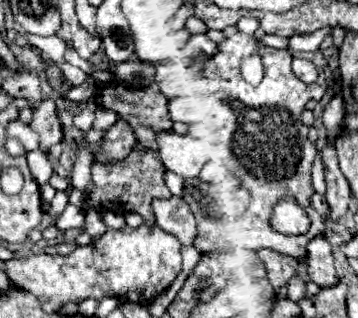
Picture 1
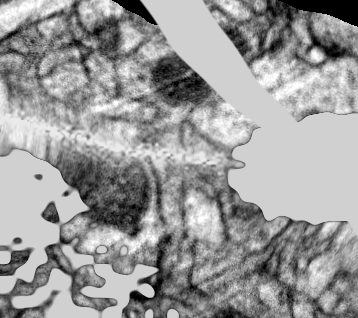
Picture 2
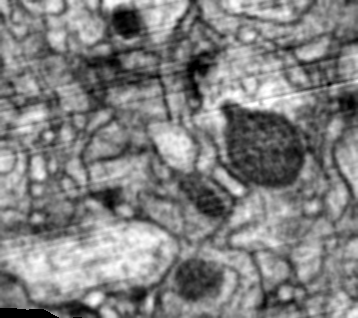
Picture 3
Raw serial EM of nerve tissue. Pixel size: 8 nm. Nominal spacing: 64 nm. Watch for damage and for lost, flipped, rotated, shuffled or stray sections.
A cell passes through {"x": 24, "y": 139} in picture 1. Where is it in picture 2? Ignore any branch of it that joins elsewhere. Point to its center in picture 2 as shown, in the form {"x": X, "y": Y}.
{"x": 327, "y": 301}

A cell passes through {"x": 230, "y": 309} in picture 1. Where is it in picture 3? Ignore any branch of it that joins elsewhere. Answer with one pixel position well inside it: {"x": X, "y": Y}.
{"x": 229, "y": 279}

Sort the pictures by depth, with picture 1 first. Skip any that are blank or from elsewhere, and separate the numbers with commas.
1, 3, 2

